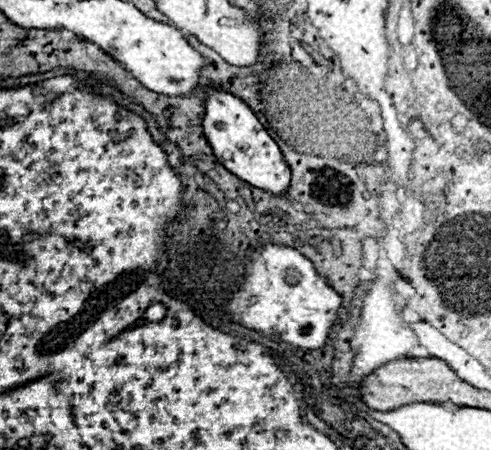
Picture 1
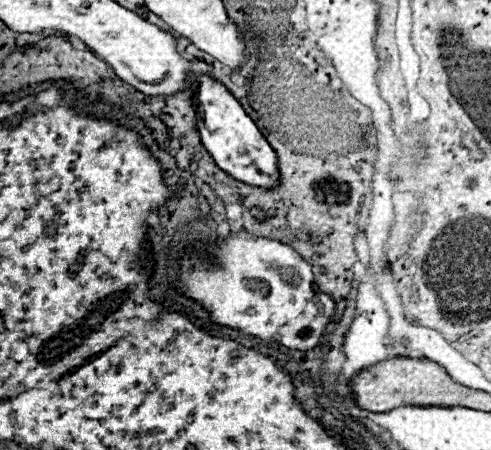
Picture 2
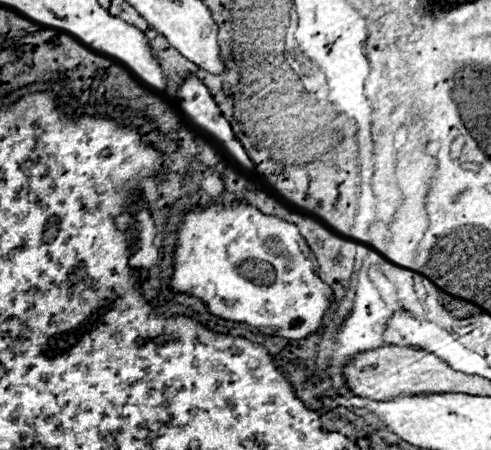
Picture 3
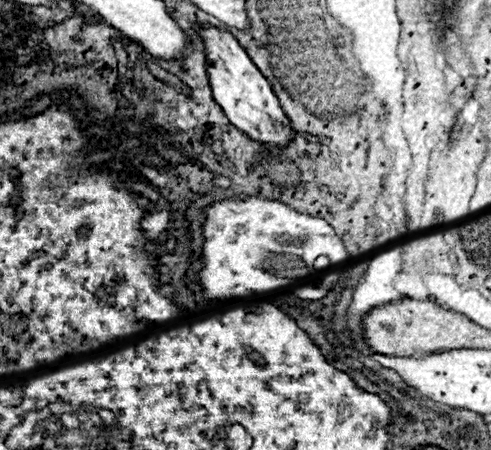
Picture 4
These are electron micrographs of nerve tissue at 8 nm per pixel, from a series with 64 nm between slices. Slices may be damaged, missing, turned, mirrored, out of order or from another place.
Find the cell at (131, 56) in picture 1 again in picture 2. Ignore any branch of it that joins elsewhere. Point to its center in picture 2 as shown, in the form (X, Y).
(27, 1)

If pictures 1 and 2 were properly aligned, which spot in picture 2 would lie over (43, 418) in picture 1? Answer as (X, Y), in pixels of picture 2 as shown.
(46, 424)

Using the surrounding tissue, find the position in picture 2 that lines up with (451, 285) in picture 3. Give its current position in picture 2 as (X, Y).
(454, 279)

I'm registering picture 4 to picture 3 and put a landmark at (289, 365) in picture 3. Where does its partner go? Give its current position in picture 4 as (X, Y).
(320, 325)

